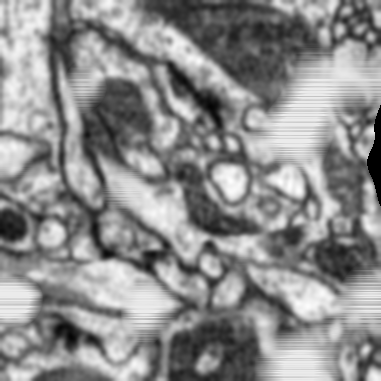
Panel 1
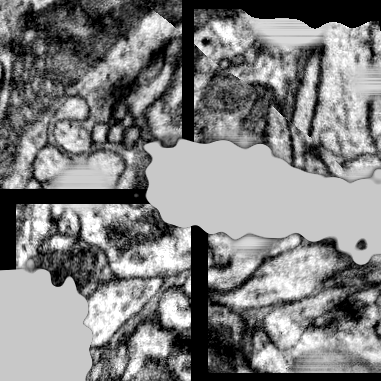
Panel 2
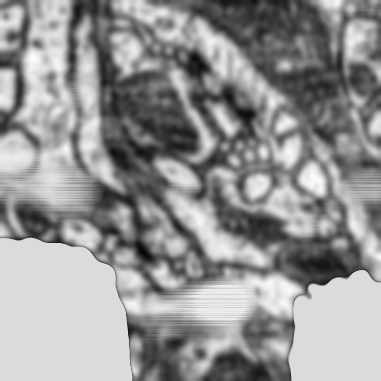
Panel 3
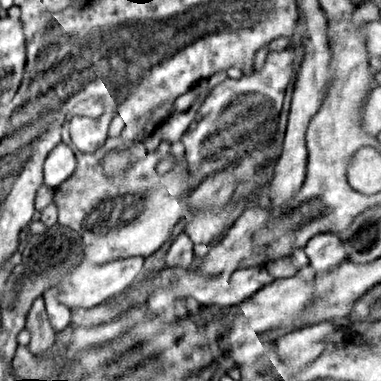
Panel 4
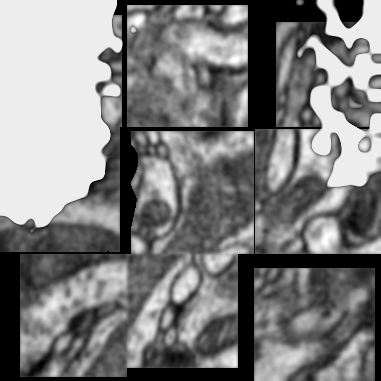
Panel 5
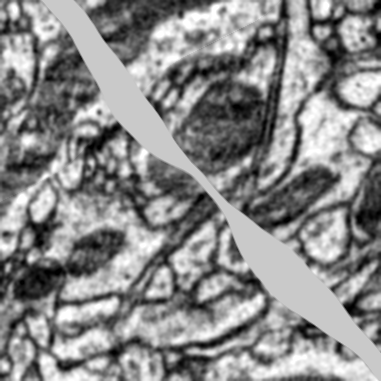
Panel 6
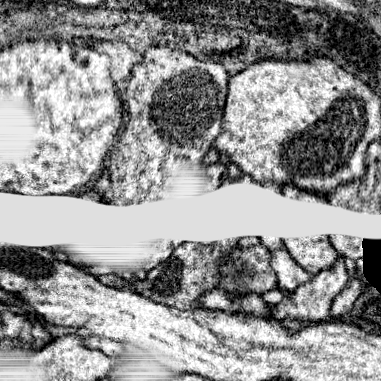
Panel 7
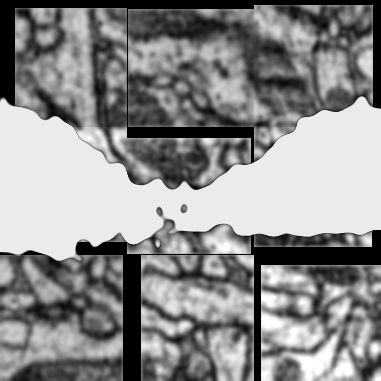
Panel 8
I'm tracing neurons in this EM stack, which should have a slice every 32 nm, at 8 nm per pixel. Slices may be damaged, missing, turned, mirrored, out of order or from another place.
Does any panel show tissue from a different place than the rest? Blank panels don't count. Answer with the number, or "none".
7

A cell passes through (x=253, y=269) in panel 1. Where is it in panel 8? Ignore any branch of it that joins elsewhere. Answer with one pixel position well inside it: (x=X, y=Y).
(x=279, y=301)

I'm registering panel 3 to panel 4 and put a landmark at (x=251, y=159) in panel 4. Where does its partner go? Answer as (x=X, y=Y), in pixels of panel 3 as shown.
(x=136, y=139)

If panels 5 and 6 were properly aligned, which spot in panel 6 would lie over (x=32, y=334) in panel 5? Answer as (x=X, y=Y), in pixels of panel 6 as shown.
(x=165, y=53)

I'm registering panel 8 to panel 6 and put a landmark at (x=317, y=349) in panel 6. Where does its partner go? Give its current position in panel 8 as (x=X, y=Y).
(x=50, y=334)

